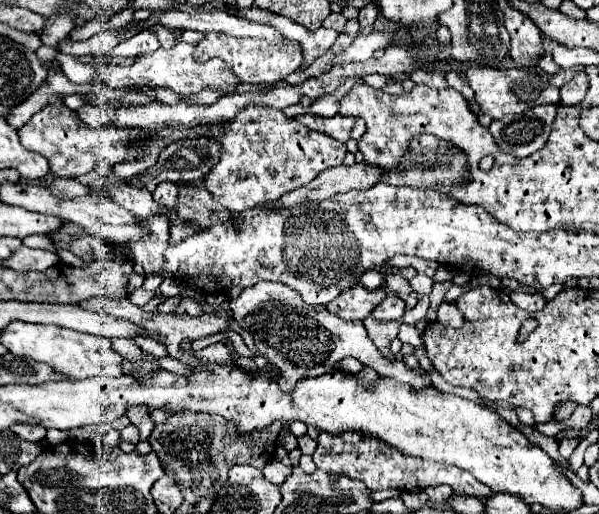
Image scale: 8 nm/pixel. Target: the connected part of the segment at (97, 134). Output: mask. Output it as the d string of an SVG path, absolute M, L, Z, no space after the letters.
M52 97L50 103L30 117L30 121L20 127L18 137L24 147L44 155L50 163L50 171L58 177L78 177L92 171L96 165L112 167L120 161L128 161L132 157L130 143L140 141L146 135L130 135L126 131L114 127L100 127L100 129L86 129L78 121L76 113L68 109L60 97Z

